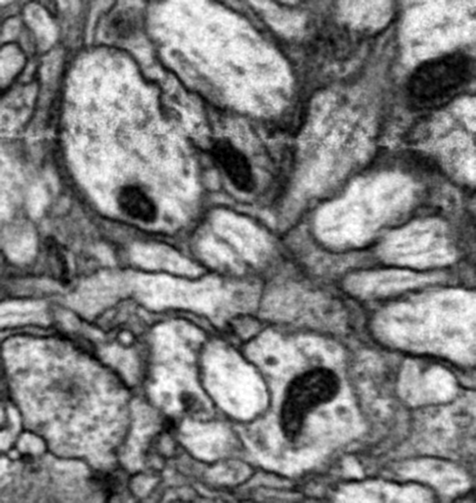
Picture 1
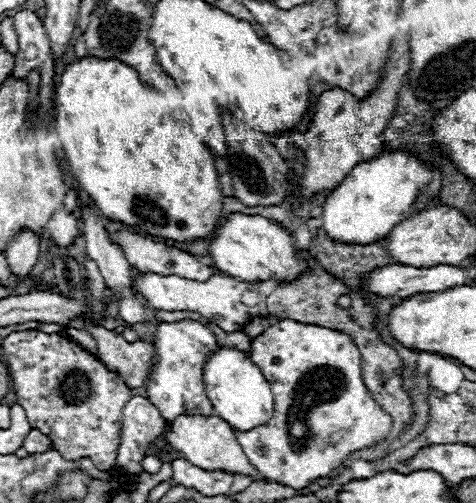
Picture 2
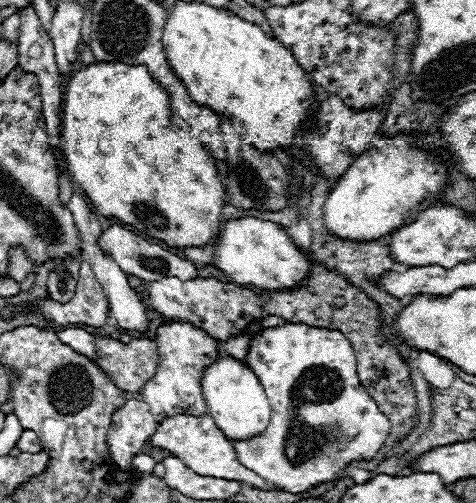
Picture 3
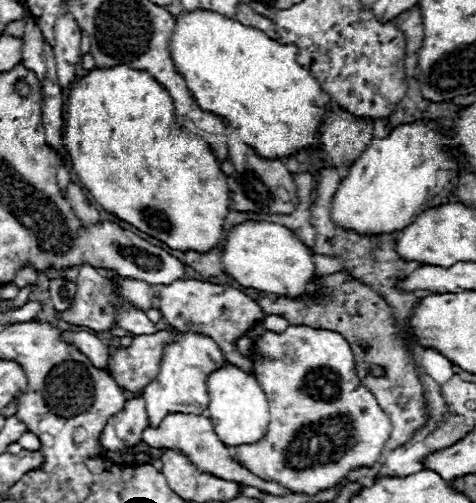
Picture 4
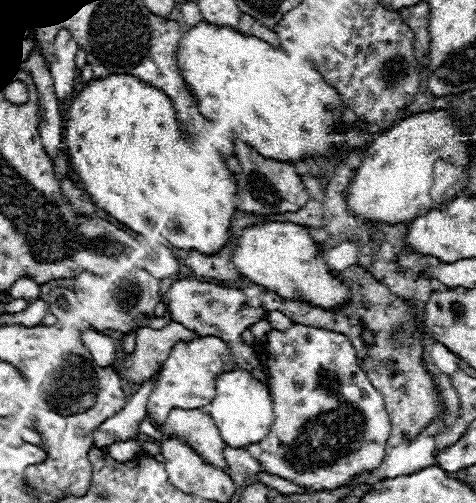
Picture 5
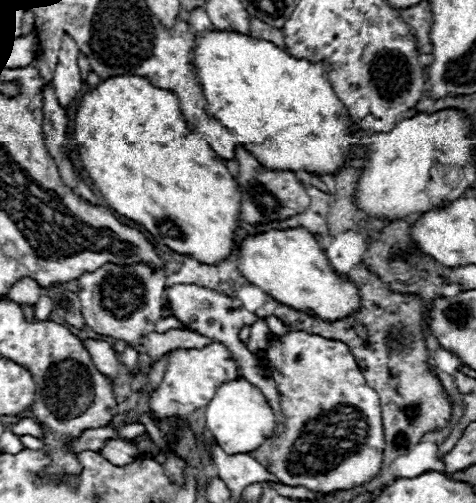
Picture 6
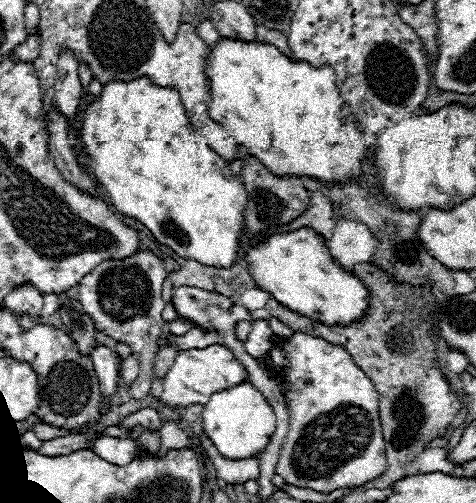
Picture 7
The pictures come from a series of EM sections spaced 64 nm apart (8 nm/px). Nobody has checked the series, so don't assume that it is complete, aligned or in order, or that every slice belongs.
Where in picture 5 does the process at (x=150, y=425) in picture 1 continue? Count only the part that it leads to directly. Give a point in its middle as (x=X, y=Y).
(x=124, y=425)

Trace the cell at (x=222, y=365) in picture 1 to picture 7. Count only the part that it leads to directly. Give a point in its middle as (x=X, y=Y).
(x=240, y=422)

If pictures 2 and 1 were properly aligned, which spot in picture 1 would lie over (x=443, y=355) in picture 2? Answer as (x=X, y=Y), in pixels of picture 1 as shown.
(x=436, y=359)

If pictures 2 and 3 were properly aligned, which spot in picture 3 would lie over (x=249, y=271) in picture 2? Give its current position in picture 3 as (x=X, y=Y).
(x=244, y=273)

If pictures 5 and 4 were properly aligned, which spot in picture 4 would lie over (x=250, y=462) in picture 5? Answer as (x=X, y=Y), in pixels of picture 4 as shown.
(x=247, y=466)

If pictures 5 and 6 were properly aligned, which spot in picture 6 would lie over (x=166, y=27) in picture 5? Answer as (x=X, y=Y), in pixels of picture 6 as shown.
(x=169, y=23)

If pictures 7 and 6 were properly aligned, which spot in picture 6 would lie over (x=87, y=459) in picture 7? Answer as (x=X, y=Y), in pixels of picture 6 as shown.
(x=87, y=459)

